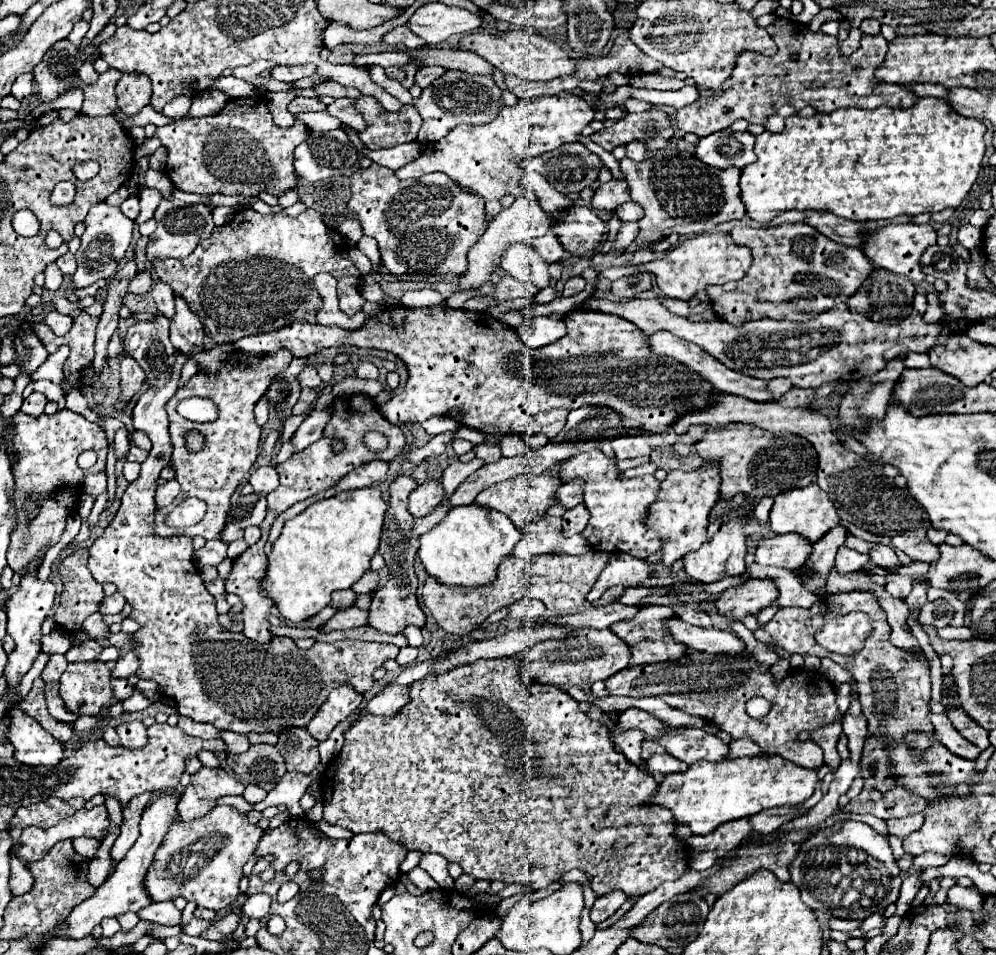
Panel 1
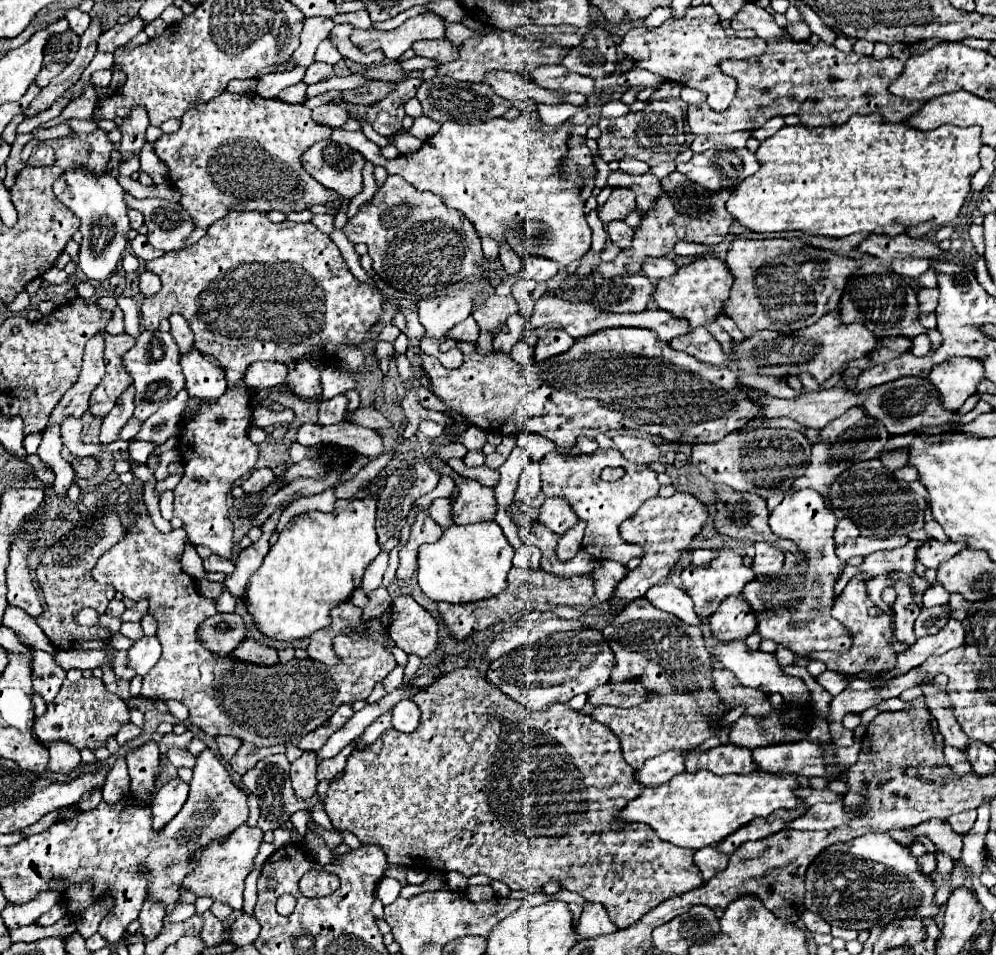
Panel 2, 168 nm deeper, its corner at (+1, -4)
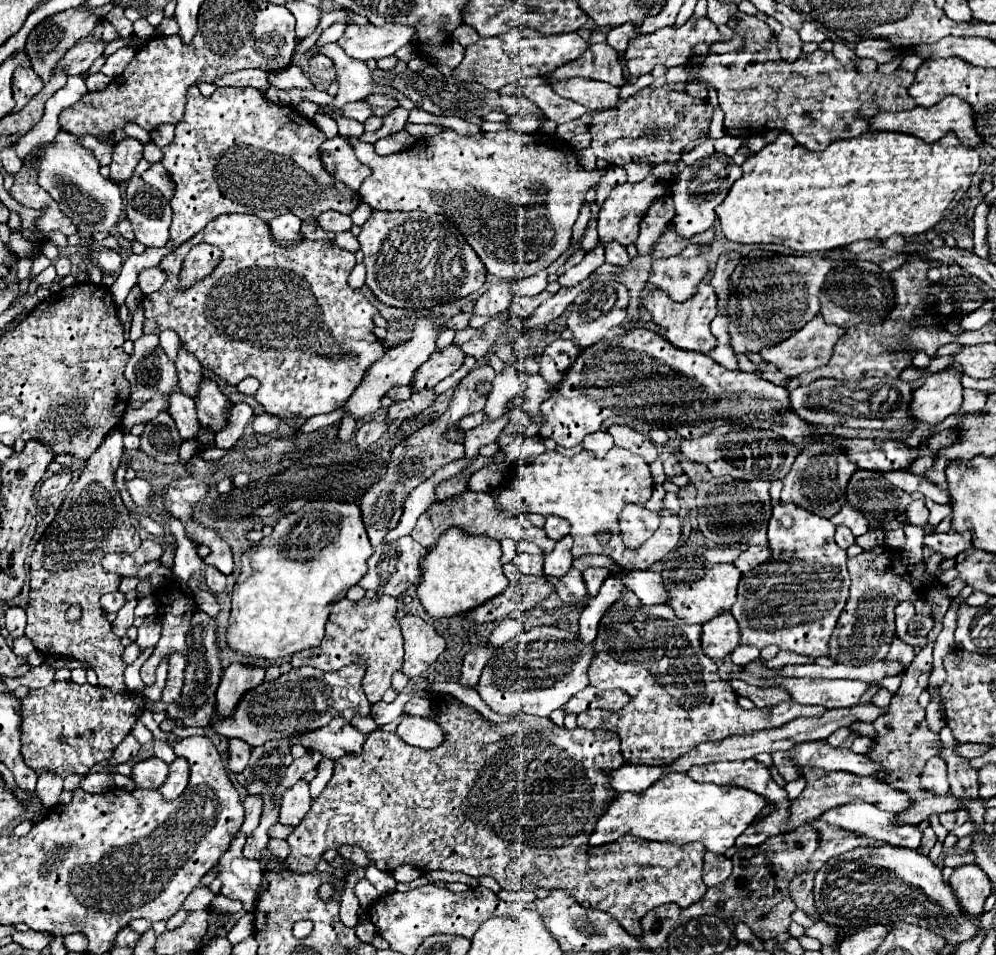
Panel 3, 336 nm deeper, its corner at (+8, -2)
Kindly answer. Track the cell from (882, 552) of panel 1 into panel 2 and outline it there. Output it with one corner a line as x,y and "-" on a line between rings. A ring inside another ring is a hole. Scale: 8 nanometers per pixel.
894,580
892,588
896,590
896,600
894,600
894,612
896,612
896,638
904,644
914,644
916,634
914,634
914,620
920,614
920,606
912,600
912,588
904,580

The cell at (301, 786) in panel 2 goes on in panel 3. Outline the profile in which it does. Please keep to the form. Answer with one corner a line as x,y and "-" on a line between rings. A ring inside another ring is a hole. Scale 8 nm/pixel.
299,780
295,786
285,790
285,796
281,802
281,812
279,812
279,822
285,826
297,826
305,818
309,808
311,808
309,784

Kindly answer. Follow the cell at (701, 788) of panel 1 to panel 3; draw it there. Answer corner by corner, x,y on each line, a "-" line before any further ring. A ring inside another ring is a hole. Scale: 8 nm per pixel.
667,774
641,794
617,794
595,824
589,844
611,844
621,836
629,834
641,840
669,842
677,846
689,842
703,842
709,852
723,854
735,844
737,836
755,820
763,806
765,800
751,790
741,790
735,786
699,784
693,782
687,774

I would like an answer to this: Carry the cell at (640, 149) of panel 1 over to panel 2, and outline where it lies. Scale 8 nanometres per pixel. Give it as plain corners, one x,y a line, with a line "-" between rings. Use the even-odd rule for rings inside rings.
624,158
624,160
620,160
620,170
628,172
628,174
646,174
650,170
650,166
636,158

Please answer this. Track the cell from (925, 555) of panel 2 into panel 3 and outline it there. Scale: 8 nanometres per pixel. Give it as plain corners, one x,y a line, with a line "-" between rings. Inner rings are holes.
949,532
949,534
929,534
929,544
931,548
945,554
947,558
955,558
961,552
967,552
973,548
973,538
971,534
959,534
959,532

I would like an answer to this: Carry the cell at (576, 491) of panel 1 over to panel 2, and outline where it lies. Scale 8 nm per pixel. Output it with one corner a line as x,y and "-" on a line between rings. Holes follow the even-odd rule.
546,498
544,504
540,506
538,520
542,524
546,524
558,536
564,534
568,528
572,528
578,522
576,512
570,508
568,500
564,500
564,498

